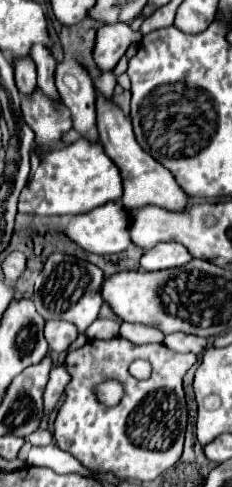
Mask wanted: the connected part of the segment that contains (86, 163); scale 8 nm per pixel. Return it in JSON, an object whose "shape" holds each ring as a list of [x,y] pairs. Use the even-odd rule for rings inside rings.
{"shape":[[[78,139],[70,145],[46,153],[20,195],[18,211],[32,215],[80,215],[120,197],[122,179],[118,167],[110,161],[100,143]]]}

